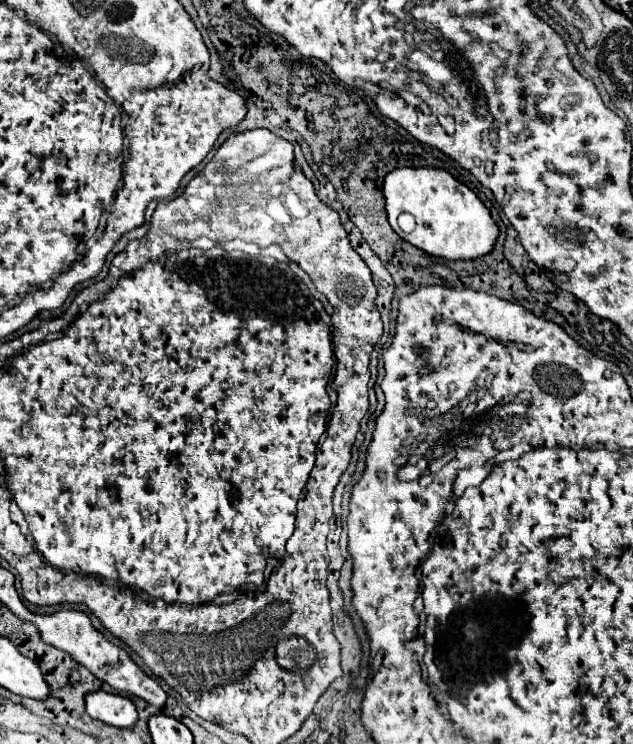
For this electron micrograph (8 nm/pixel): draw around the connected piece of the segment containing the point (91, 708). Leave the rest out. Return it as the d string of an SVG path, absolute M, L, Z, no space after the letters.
M98 690L98 692L90 692L84 698L84 702L86 702L86 712L104 724L116 728L130 728L138 720L136 706L126 696Z

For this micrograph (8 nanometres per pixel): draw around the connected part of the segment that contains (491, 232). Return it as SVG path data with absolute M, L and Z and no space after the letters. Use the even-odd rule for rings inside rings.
M396 168L386 174L382 192L386 198L388 220L398 236L432 256L474 260L488 254L498 238L498 226L488 208L468 186L454 180L442 168ZM400 212L410 212L416 218L416 228L408 234L396 224Z

